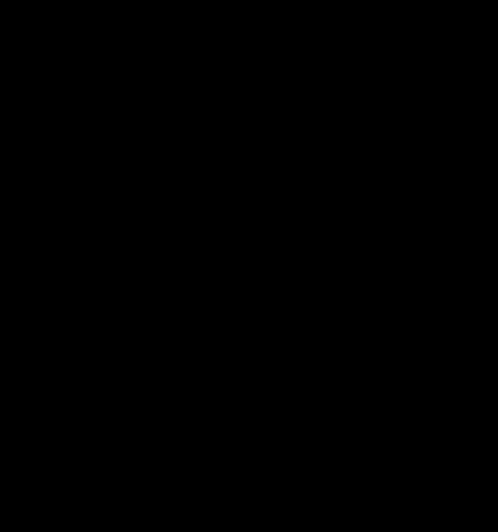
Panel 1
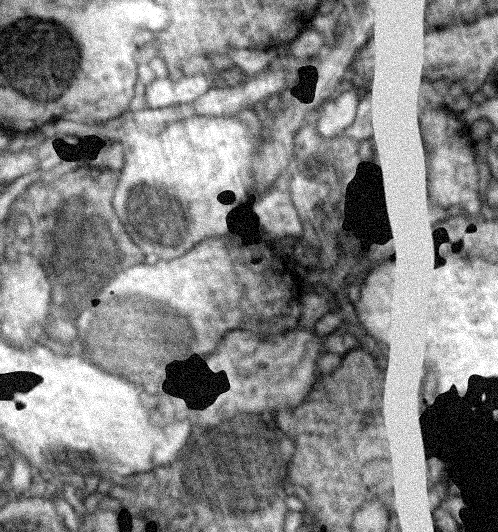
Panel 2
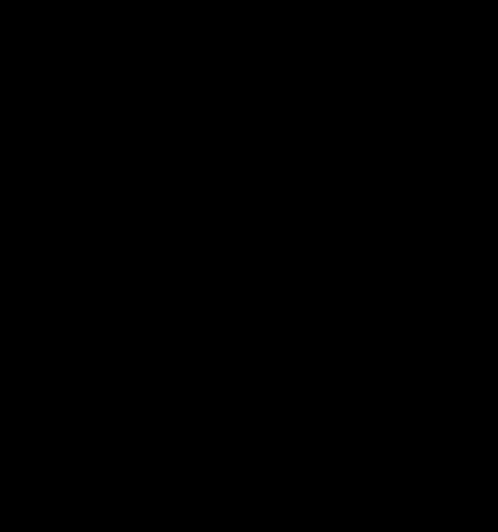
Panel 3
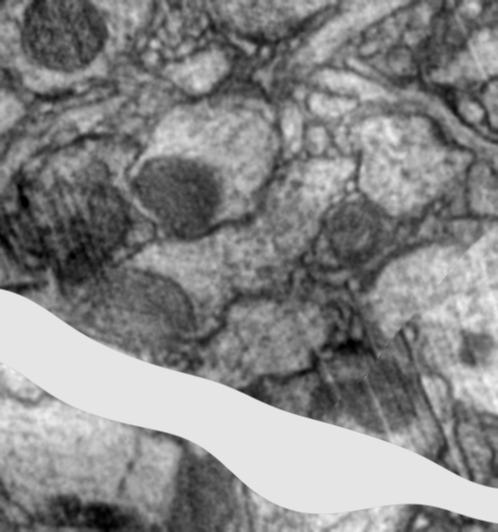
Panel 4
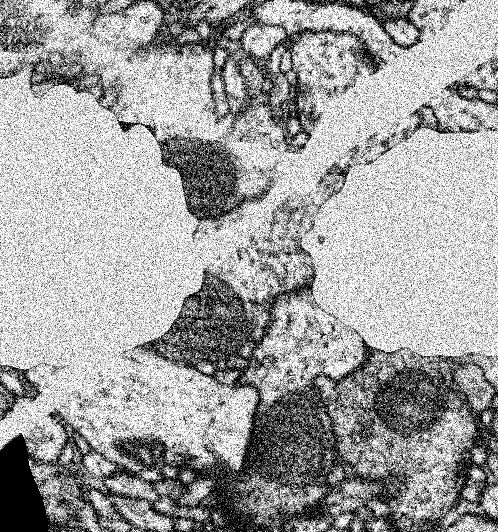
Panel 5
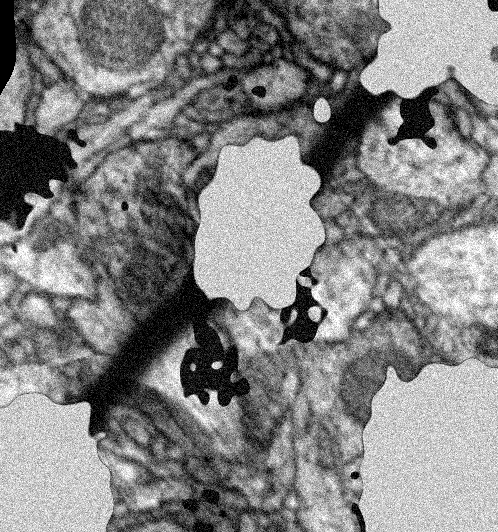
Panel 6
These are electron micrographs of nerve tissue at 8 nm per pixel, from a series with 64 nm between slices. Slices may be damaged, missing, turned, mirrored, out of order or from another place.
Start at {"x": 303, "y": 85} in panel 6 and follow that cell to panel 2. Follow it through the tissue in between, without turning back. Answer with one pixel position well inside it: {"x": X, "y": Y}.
{"x": 161, "y": 94}

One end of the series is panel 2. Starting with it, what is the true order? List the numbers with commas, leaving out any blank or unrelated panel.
2, 5, 4, 6

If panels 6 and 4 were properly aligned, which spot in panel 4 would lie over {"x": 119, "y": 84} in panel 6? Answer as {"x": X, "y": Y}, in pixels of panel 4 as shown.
{"x": 64, "y": 82}

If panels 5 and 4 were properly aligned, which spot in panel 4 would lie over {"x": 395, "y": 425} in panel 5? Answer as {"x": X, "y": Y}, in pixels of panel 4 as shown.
{"x": 361, "y": 412}

